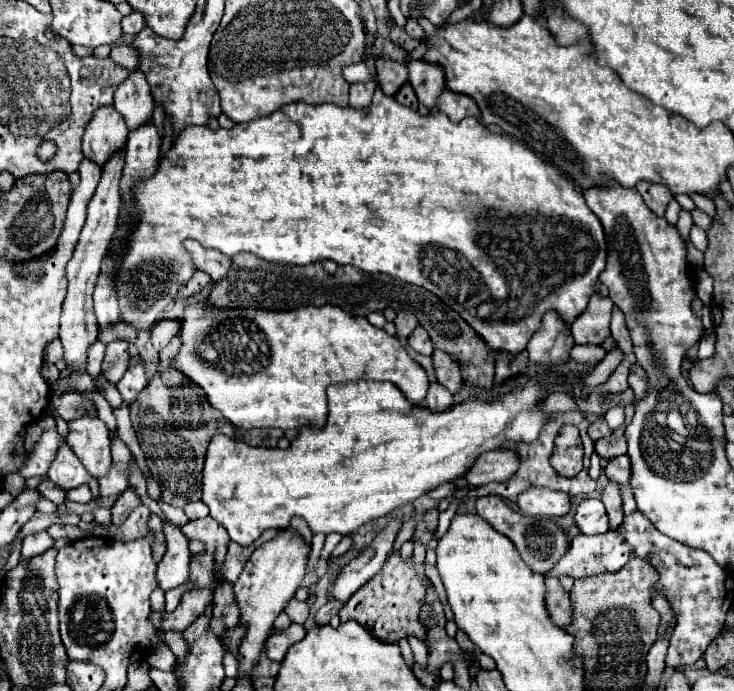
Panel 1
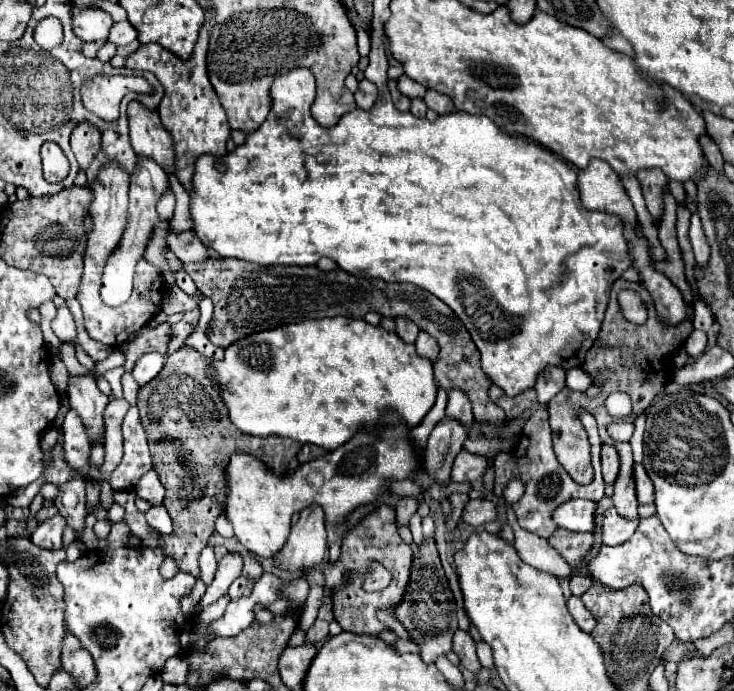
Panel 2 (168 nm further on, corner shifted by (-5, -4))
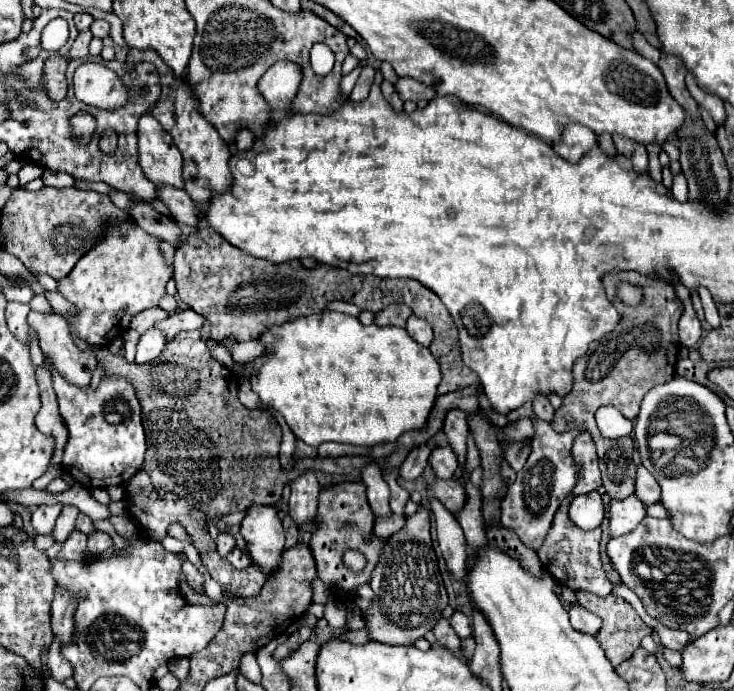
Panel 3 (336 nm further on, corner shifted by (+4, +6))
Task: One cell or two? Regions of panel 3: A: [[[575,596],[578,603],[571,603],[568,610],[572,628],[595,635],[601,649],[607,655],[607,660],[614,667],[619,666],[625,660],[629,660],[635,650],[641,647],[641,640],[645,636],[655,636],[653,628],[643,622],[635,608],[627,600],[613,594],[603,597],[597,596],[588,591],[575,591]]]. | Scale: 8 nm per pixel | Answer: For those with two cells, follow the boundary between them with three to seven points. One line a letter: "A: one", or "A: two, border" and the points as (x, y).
A: two, border (577, 603), (592, 611), (600, 619), (600, 627), (595, 632), (595, 635)

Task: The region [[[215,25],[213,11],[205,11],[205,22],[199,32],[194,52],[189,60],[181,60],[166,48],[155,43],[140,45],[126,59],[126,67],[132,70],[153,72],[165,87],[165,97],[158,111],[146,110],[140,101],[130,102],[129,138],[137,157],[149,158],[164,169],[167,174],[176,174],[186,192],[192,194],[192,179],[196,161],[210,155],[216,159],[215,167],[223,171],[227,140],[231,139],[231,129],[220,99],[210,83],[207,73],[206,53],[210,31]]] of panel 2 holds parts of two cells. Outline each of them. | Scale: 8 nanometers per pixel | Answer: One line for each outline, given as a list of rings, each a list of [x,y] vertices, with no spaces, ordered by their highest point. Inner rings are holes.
[[[205,11],[205,22],[199,32],[194,52],[189,60],[181,60],[166,48],[155,43],[140,45],[126,59],[126,67],[132,70],[153,72],[158,81],[165,87],[165,97],[161,100],[158,114],[164,129],[173,138],[175,149],[175,174],[186,192],[192,194],[192,179],[196,161],[210,155],[216,159],[215,167],[223,171],[224,156],[227,153],[227,140],[231,139],[231,129],[220,99],[210,83],[207,73],[206,53],[209,44],[210,31],[215,25],[213,11]]]
[[[140,101],[130,102],[129,138],[137,157],[149,158],[167,174],[176,171],[173,138],[164,129],[157,111],[146,110]]]

